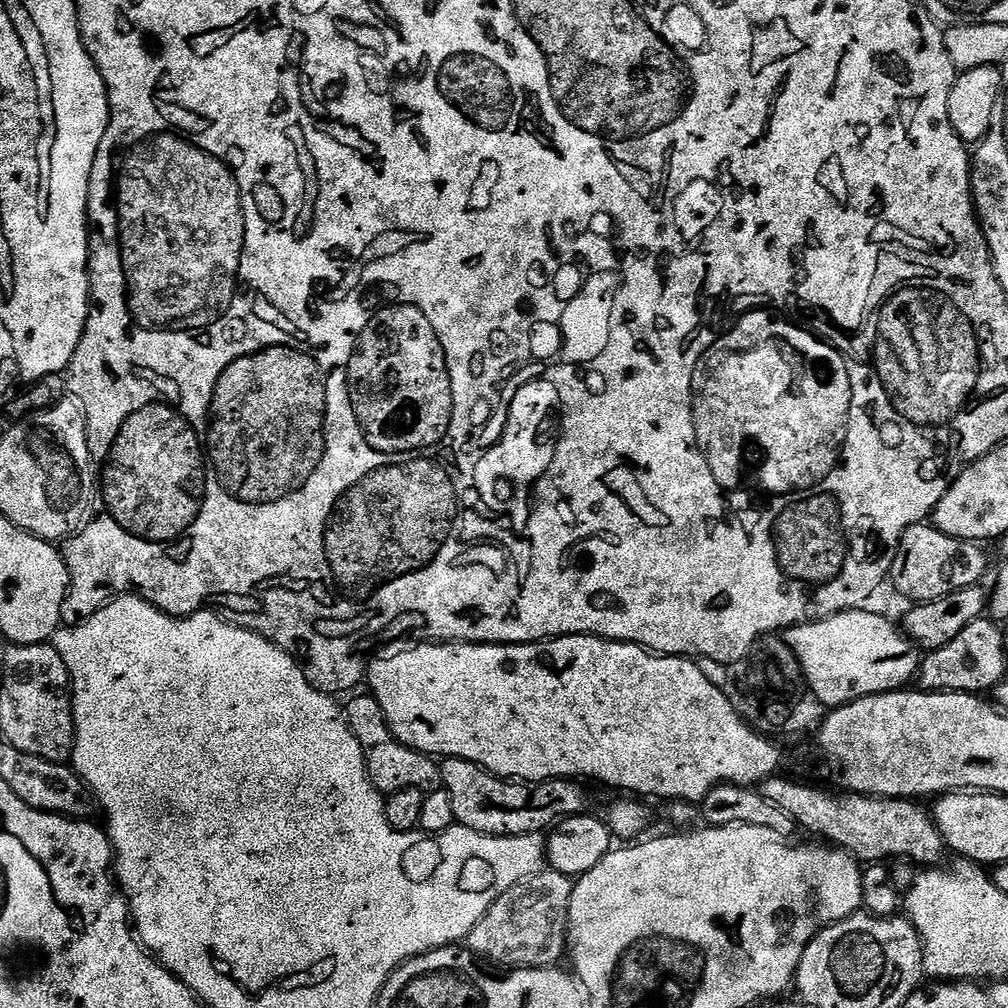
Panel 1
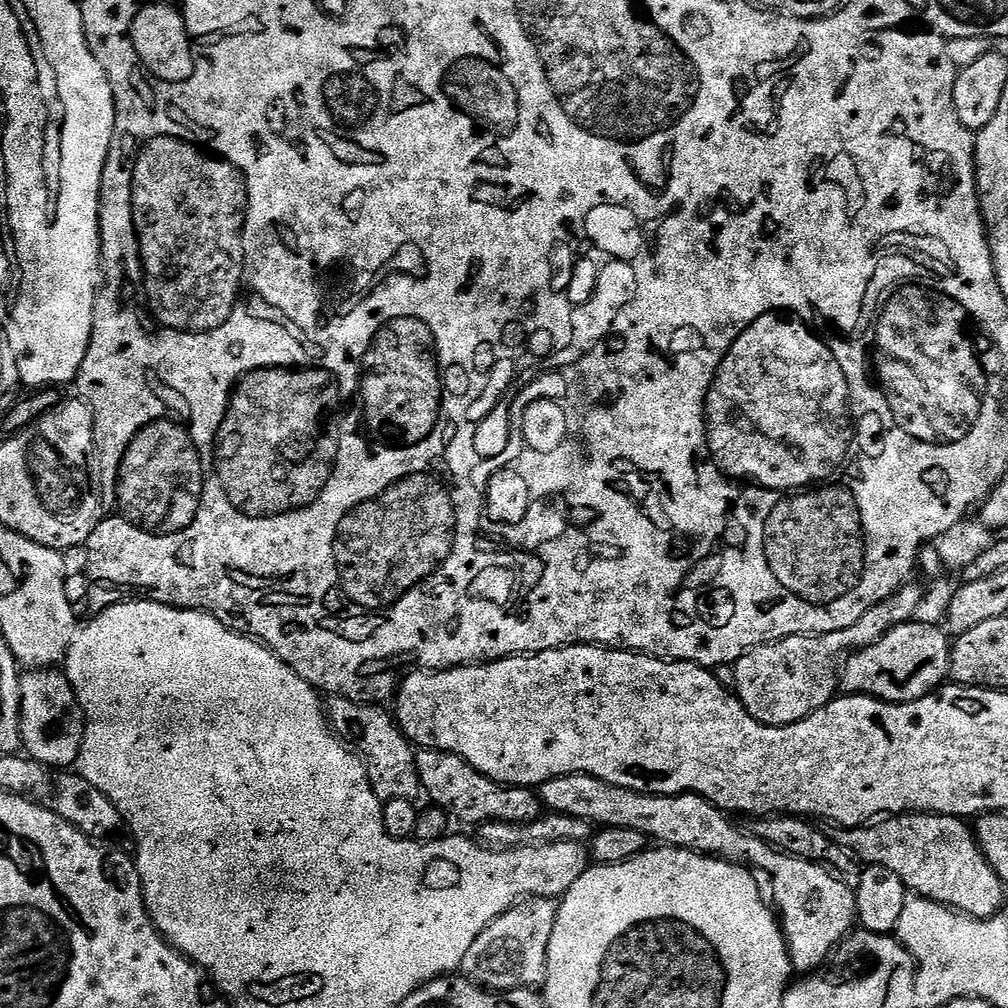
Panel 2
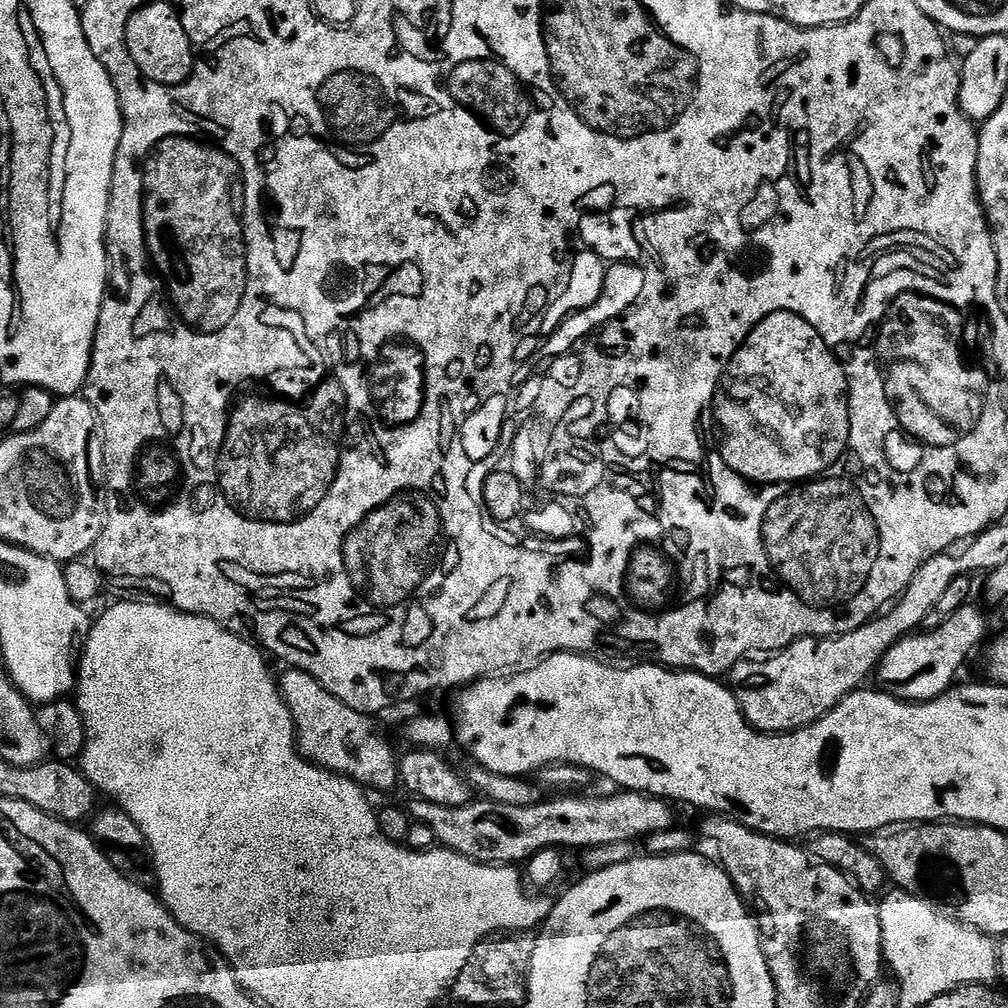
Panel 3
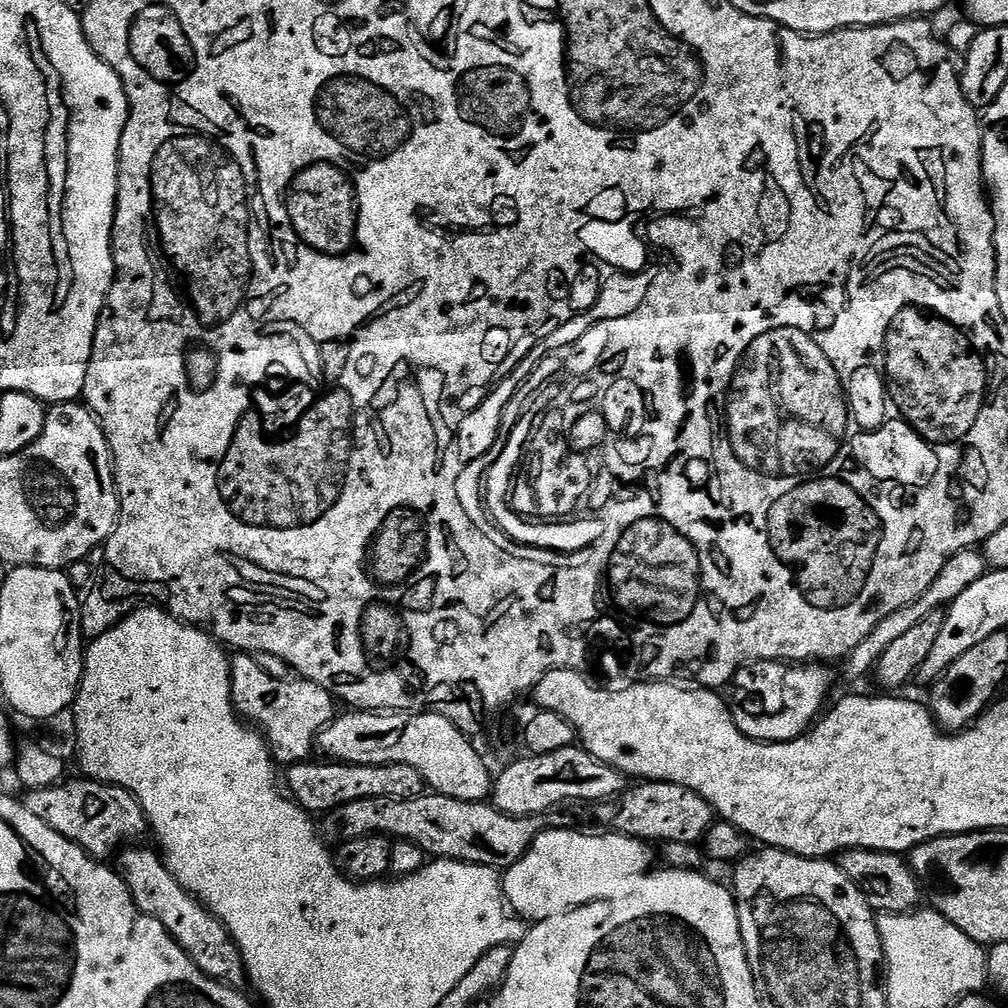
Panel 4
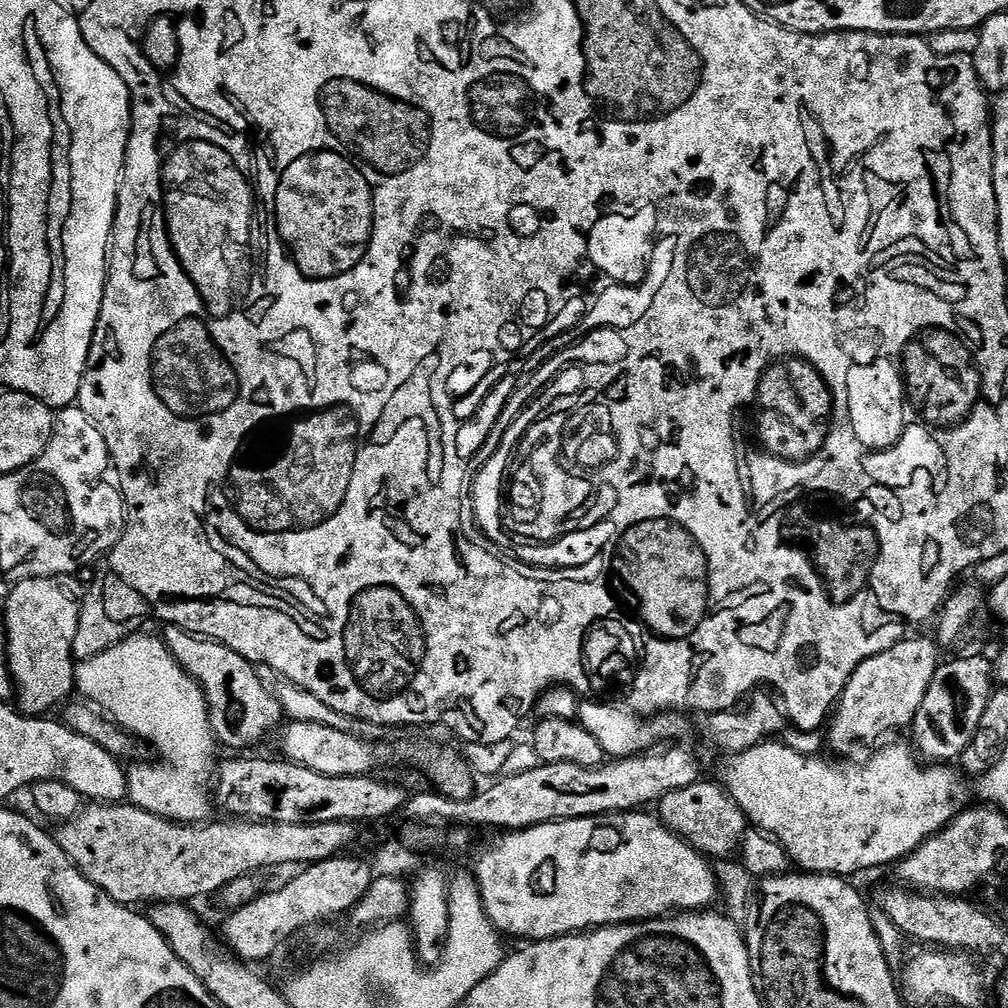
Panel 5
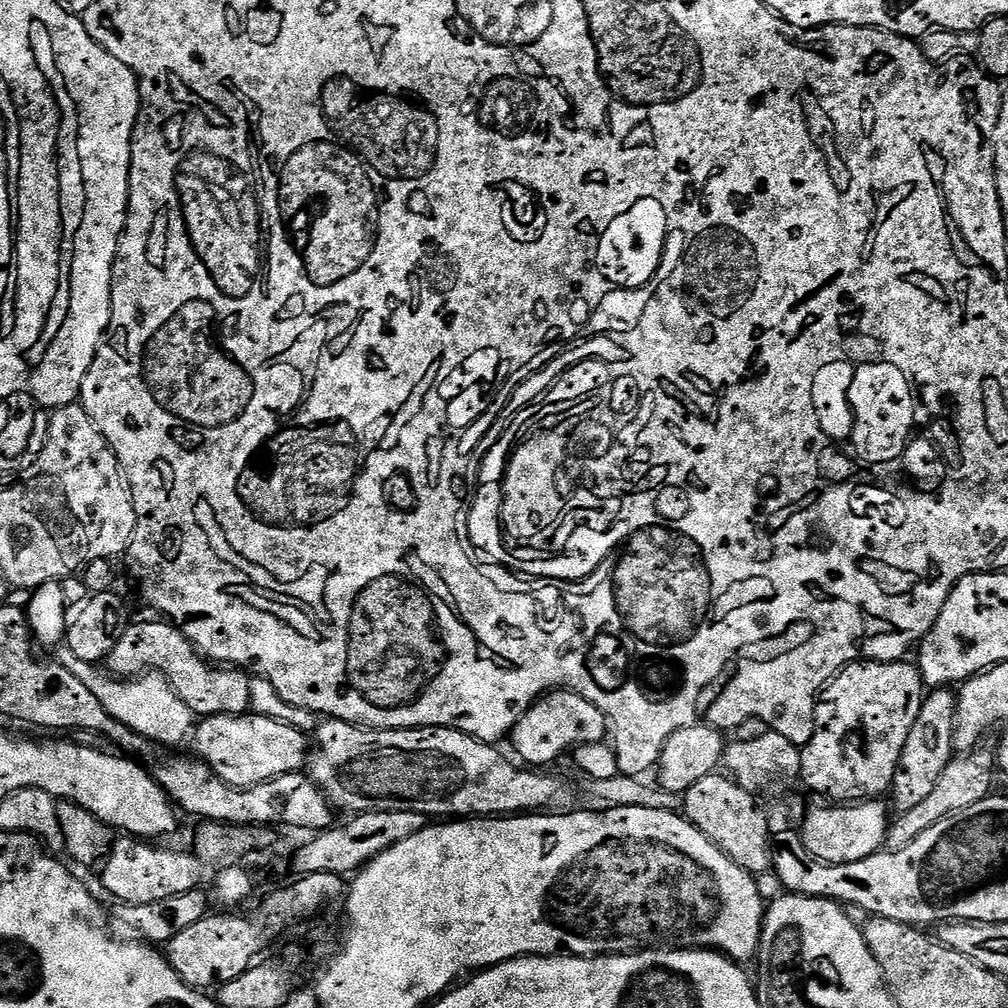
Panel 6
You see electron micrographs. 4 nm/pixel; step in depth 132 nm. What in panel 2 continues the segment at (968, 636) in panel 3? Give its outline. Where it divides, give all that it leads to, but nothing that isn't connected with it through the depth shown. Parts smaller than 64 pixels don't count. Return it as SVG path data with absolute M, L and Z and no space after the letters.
M916 623L894 626L870 646L853 651L843 661L842 671L838 676L839 687L848 694L875 696L890 704L914 702L935 692L950 676L950 636L943 627L940 629L932 624Z

